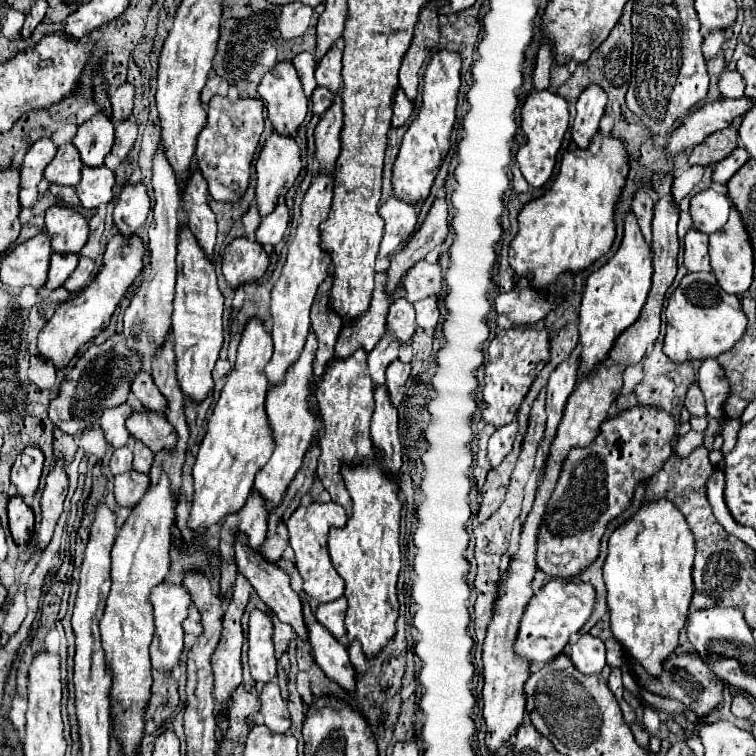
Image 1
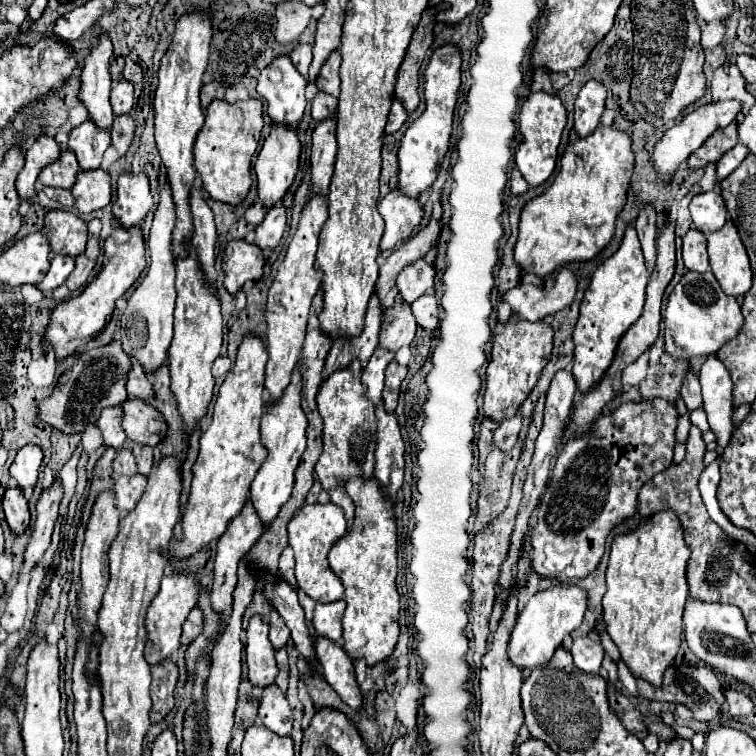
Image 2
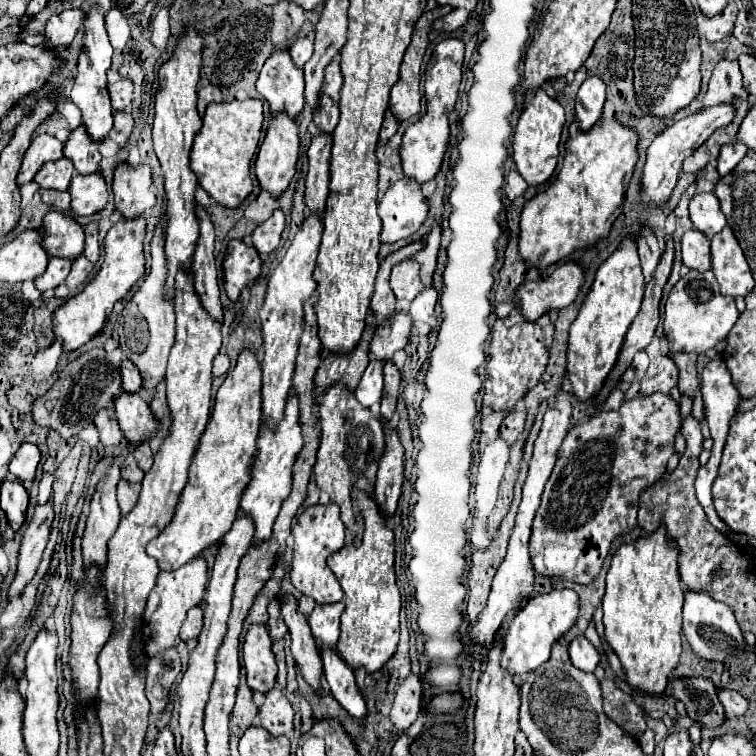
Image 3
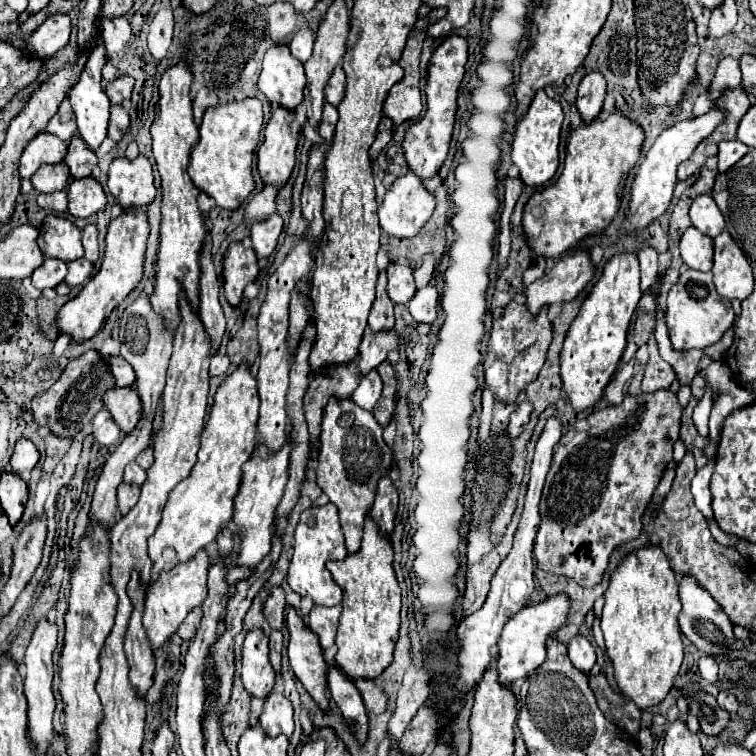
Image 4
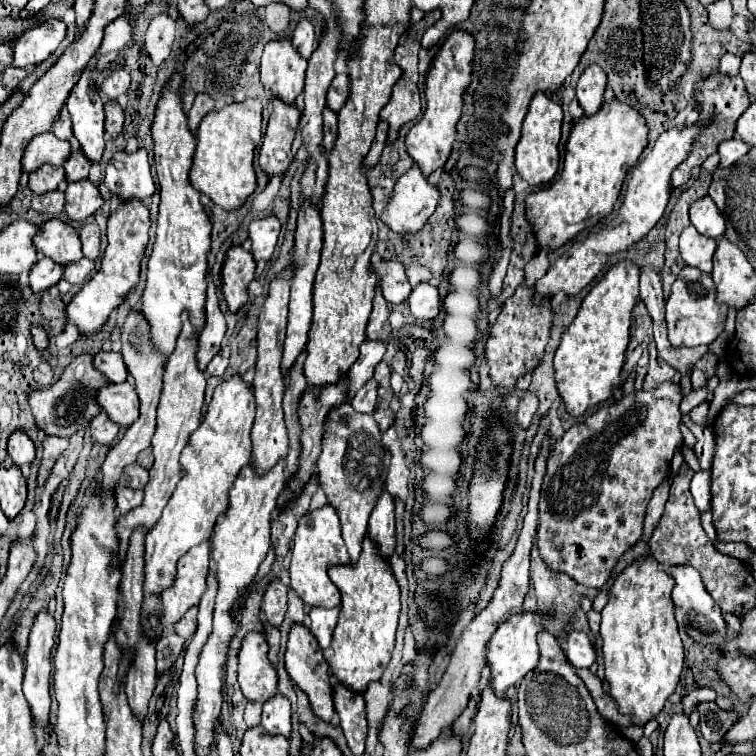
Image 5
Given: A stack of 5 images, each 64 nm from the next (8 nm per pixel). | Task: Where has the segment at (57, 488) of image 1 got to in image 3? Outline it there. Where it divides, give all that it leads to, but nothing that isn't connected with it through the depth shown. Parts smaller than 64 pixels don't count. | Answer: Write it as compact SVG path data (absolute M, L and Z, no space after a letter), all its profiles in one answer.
M50 498L46 504L38 504L34 510L34 518L30 522L30 526L24 532L22 538L22 546L20 546L20 556L18 556L18 572L16 578L8 590L10 596L16 596L24 590L24 586L32 580L42 552L48 544L48 536L50 536L50 526L54 520L54 508L52 508L54 500Z

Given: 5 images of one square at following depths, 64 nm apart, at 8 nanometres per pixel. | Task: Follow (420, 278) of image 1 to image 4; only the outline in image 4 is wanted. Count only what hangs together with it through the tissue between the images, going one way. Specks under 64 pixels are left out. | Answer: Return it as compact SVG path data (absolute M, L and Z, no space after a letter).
M392 262L388 266L388 296L392 298L392 302L408 302L414 294L414 268L410 264Z

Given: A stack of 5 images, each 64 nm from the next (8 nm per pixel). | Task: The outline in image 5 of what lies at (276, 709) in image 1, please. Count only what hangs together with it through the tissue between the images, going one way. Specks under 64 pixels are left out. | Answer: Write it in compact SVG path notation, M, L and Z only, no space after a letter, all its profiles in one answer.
M282 694L272 696L270 700L264 702L264 712L262 712L262 726L268 734L282 734L290 736L292 730L292 720L290 720L290 700Z

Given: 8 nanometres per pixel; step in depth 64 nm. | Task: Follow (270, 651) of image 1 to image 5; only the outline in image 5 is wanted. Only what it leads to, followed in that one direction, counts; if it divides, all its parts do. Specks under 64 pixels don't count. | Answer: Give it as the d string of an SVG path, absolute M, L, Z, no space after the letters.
M248 632L242 640L238 656L238 682L240 690L250 702L266 702L276 694L278 676L266 654L266 636L262 632Z

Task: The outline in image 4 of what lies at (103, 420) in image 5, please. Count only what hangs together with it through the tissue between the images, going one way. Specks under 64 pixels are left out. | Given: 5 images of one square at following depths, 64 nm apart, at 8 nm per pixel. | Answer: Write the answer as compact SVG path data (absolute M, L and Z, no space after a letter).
M102 408L94 416L92 426L94 426L94 438L102 446L114 446L120 440L120 428L112 420L112 414L108 414L108 408Z

